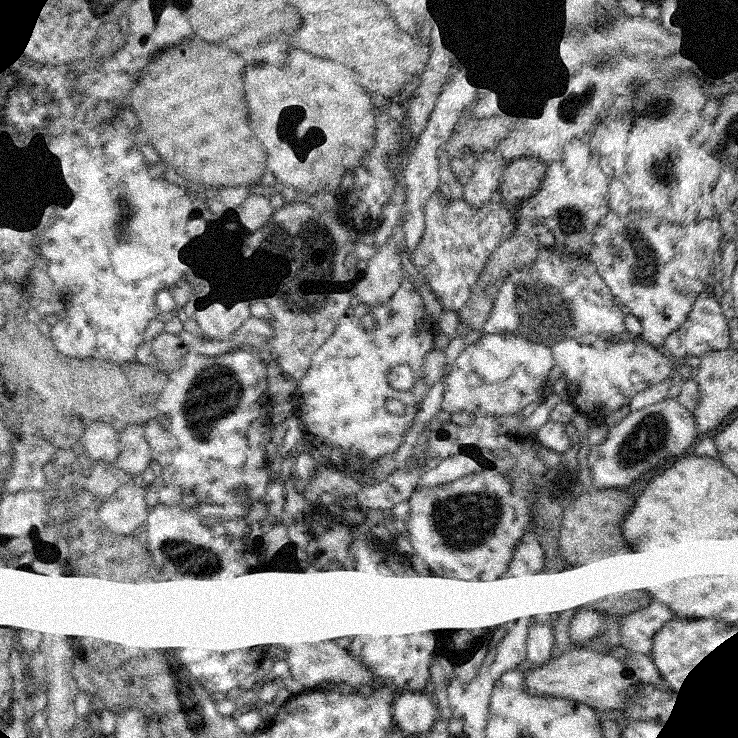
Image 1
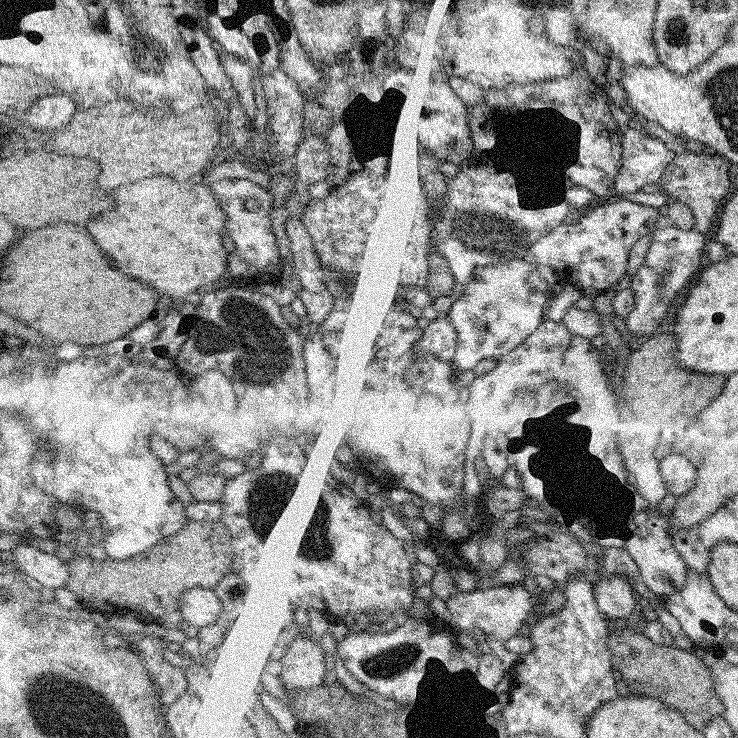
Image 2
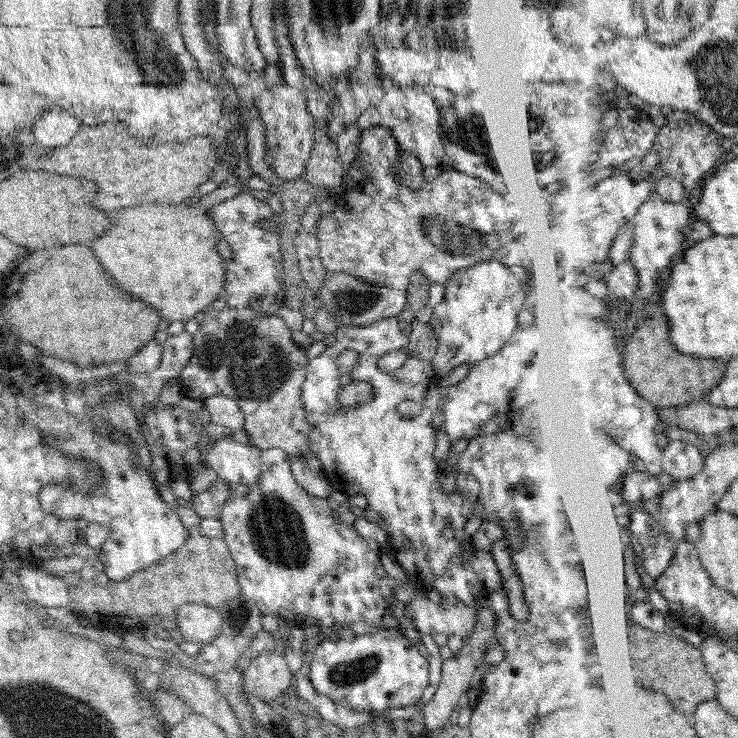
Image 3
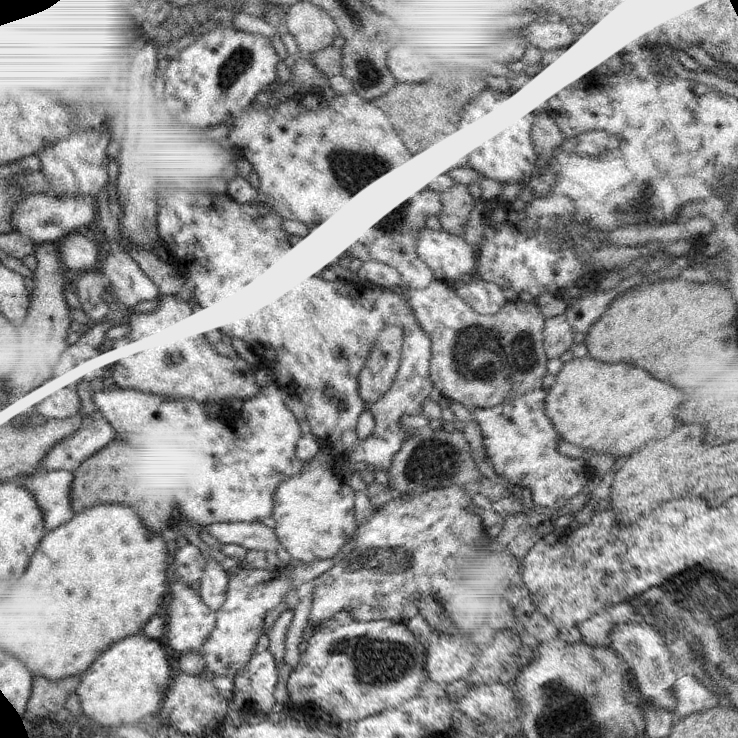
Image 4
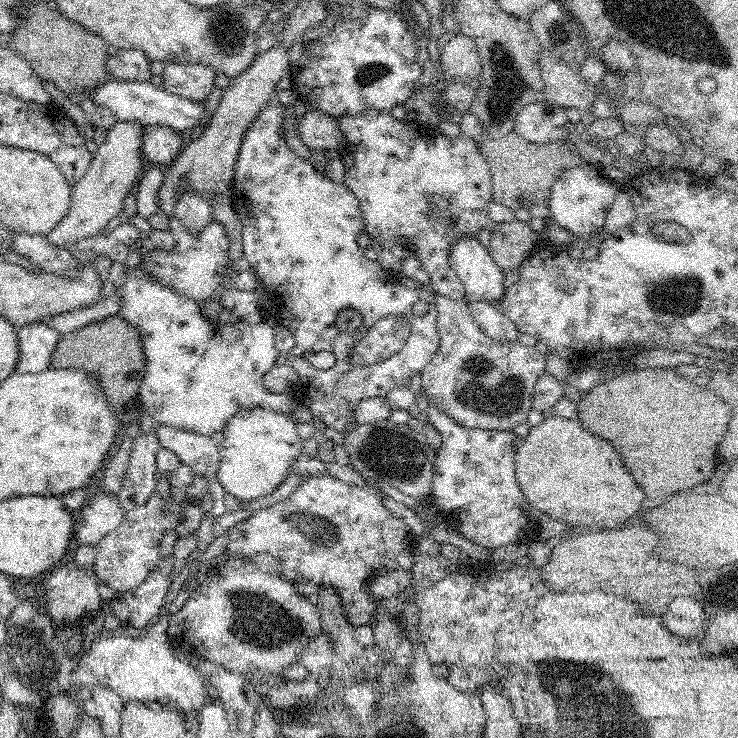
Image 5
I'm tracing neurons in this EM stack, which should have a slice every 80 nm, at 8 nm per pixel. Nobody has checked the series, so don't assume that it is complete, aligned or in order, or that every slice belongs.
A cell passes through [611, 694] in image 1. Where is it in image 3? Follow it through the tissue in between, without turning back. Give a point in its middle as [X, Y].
[688, 501]

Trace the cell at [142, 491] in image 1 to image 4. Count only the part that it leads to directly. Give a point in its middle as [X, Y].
[311, 27]

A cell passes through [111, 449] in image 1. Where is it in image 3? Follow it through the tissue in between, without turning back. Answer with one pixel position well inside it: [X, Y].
[200, 623]

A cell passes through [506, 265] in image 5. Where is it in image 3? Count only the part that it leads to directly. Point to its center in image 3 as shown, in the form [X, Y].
[209, 505]

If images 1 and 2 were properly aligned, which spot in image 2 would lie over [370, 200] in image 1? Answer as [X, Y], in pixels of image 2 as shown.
[265, 251]

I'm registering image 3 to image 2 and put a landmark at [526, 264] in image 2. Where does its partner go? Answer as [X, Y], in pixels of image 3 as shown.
[502, 268]

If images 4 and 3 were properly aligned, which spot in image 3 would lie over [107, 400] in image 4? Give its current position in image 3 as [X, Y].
[639, 445]

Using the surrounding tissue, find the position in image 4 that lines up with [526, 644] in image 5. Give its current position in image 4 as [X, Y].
[635, 574]

